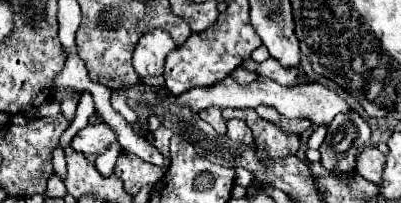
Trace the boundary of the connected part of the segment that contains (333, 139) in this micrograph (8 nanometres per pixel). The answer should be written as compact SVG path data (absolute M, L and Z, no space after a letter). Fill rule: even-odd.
M355 110L335 116L329 124L325 142L319 148L323 166L333 174L353 174L359 148L363 148L369 138L371 128Z

